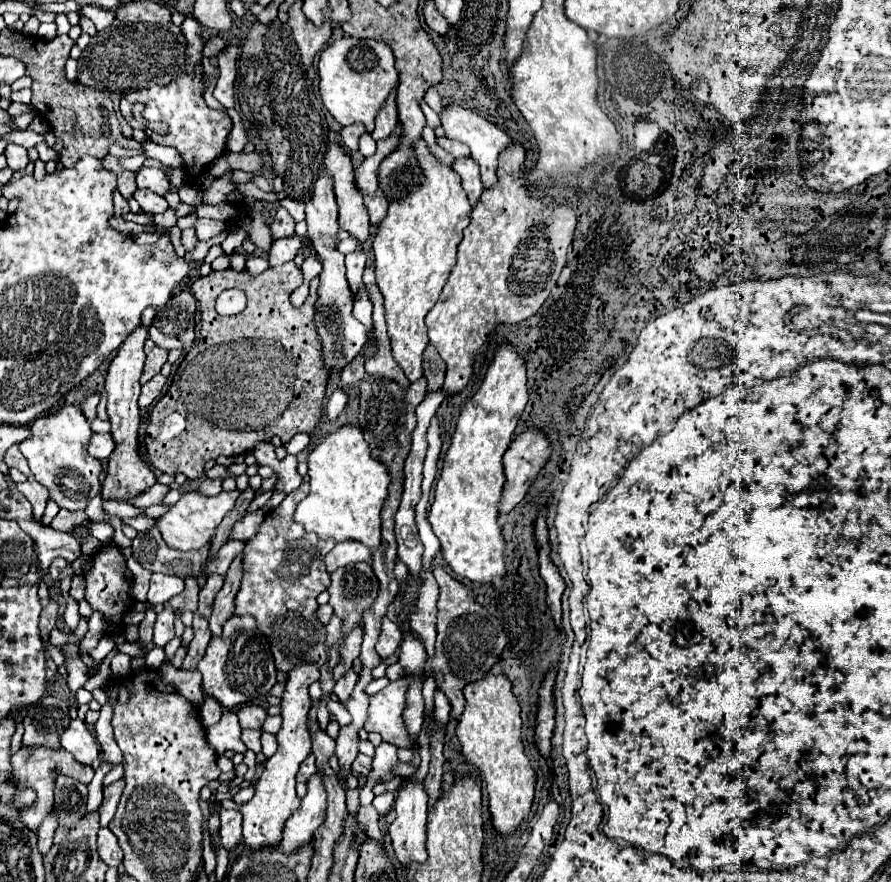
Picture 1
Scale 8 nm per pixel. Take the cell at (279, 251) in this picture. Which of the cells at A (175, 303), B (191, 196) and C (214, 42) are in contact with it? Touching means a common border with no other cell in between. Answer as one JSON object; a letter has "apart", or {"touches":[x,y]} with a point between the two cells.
{"A":"apart","B":"apart","C":"apart"}

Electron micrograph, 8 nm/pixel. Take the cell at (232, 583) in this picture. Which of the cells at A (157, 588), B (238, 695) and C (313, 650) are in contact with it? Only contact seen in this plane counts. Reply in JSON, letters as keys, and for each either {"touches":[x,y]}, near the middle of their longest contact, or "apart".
{"A":"apart","B":{"touches":[222,626]},"C":{"touches":[239,584]}}

